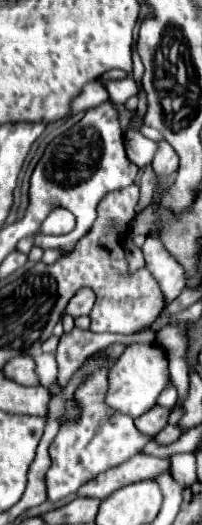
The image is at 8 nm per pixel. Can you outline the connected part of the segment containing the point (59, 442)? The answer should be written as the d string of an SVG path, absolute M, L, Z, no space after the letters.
M112 344L108 346L102 356L104 364L92 372L74 392L74 400L80 406L80 416L76 420L68 420L60 426L60 432L56 434L54 442L50 444L50 458L52 466L46 472L46 494L50 502L58 502L70 494L76 494L78 488L92 478L96 478L100 472L114 468L134 454L142 452L146 442L152 440L152 436L142 434L134 426L134 418L122 414L122 412L112 412L110 406L104 404L106 390L108 390L108 372L110 366L120 358L124 352L124 344Z

